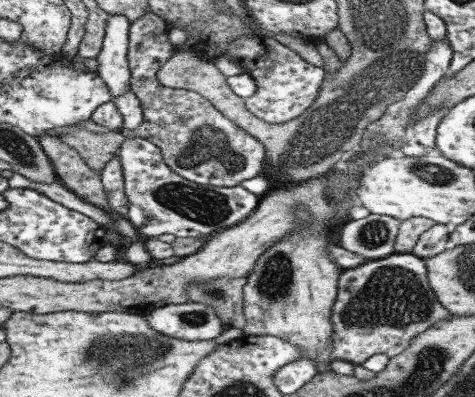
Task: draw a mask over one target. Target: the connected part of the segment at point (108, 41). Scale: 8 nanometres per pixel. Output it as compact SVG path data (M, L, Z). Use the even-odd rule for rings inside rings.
M108 16L100 54L96 57L99 77L109 86L112 100L130 89L131 68L128 62L128 35L130 25L127 16Z

